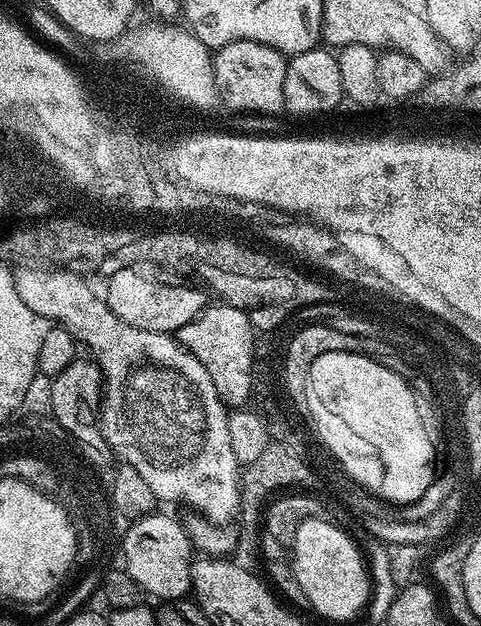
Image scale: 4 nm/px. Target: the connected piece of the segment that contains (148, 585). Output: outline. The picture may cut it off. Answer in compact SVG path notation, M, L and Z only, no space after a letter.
M159 513L147 514L144 518L135 520L127 528L125 535L125 557L126 563L122 566L125 571L138 583L144 591L145 596L152 595L156 601L180 601L185 598L184 594L192 591L192 564L194 562L194 544L189 536L186 527L176 519L171 519L168 515L158 515Z

